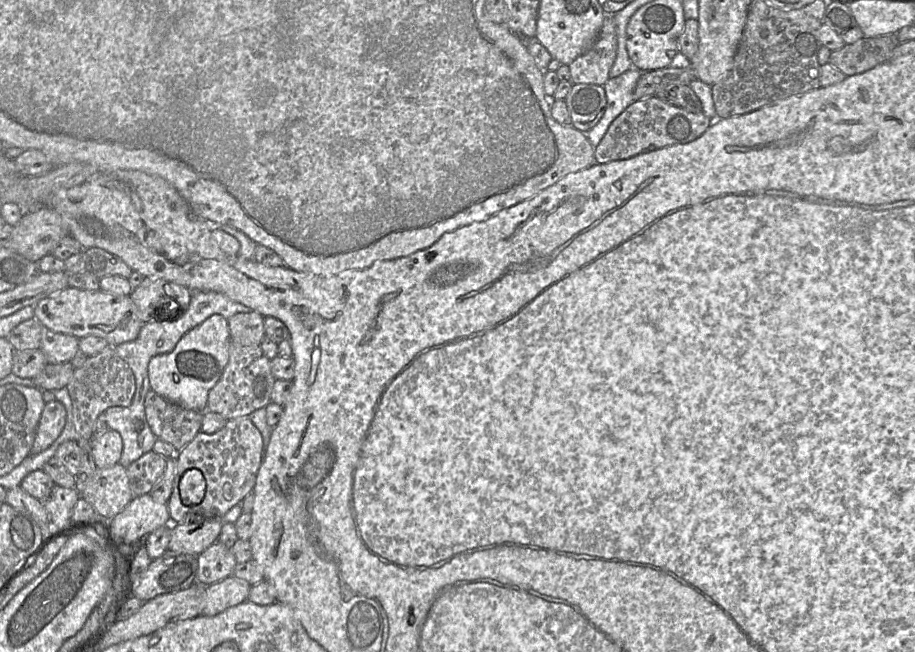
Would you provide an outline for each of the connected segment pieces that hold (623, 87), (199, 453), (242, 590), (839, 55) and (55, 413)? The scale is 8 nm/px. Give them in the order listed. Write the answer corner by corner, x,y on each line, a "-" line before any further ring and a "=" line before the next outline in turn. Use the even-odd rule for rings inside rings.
633,68
623,74
609,78
603,85
606,94
606,108
600,121
586,135
596,148
611,123
634,102
634,90
643,72
=
248,416
229,419
221,429
212,434
199,431
175,455
173,490
167,502
170,524
186,523
190,516
222,519
233,506
252,491
262,460
262,434
-
190,468
196,468
202,472
206,481
206,491
200,503
186,506
180,498
179,482
184,472
=
234,575
202,587
202,615
212,617
245,602
248,599
250,589
251,585
247,581
=
896,34
863,37
832,51
829,63
847,76
859,74
889,61
898,44
=
58,400
45,403
30,454
47,449
61,434
66,423
66,410

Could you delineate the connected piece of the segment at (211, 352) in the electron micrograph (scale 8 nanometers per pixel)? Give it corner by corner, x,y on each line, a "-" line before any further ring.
219,314
211,315
183,335
171,352
150,359
148,363
150,388
184,408
205,412
208,393
218,382
228,363
230,342
227,319

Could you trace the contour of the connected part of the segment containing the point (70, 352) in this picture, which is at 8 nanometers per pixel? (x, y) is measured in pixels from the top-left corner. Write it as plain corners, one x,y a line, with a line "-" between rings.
46,329
43,332
39,349
43,352
47,363
70,362
79,351
79,339

